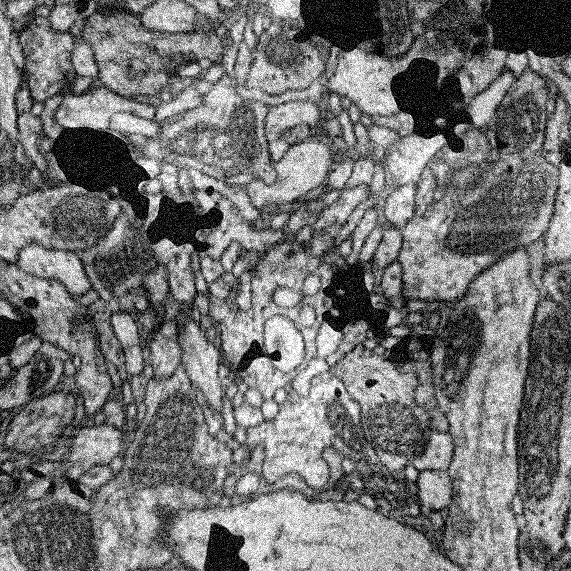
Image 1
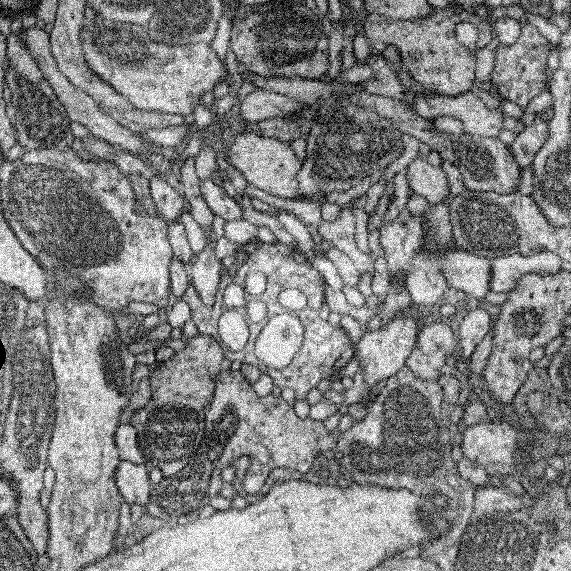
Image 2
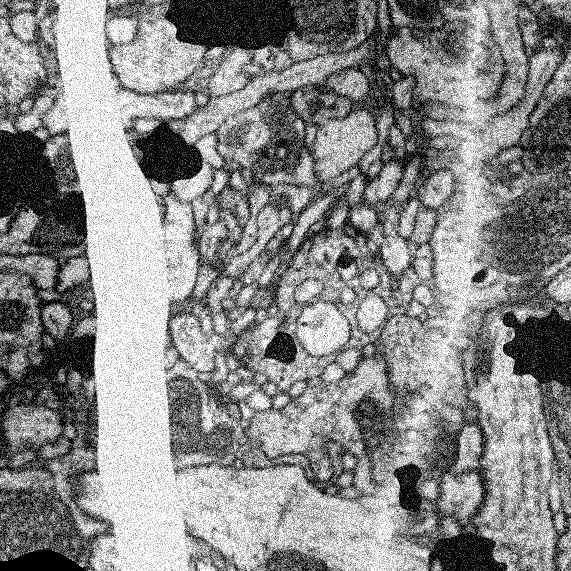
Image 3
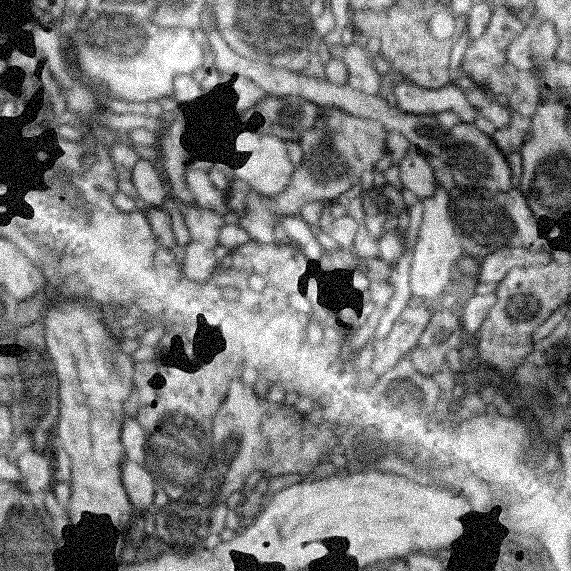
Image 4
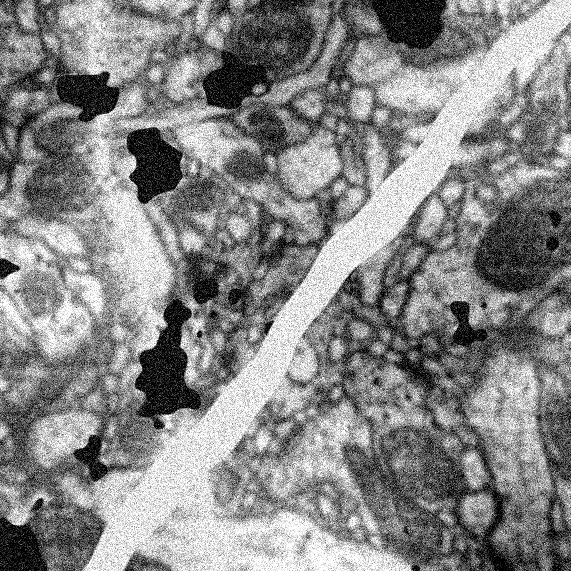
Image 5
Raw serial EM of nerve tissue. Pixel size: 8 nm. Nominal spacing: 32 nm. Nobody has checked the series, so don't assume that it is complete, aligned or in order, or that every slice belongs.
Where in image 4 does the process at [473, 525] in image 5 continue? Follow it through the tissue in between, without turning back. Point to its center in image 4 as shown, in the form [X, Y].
[139, 488]

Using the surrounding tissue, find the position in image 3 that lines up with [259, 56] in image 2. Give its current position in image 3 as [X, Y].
[350, 33]

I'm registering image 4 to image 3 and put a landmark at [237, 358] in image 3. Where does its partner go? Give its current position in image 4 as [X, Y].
[346, 363]

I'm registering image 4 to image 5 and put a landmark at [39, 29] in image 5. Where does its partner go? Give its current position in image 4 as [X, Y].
[466, 36]

